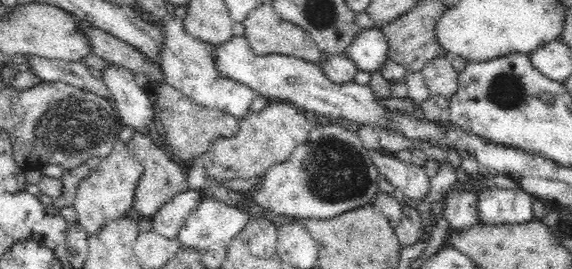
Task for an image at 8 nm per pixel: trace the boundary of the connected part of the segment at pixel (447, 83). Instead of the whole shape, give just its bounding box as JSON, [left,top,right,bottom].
[421,55,459,98]

